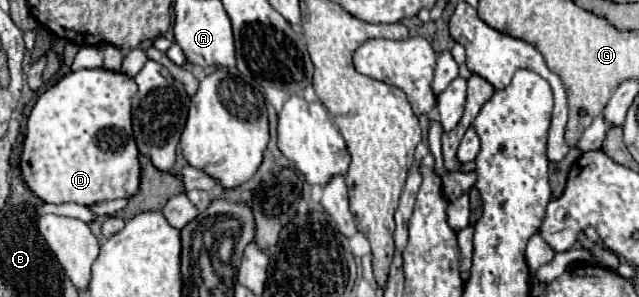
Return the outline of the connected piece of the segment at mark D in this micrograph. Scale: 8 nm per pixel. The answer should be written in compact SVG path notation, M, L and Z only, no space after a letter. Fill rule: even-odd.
M106 68L78 70L66 74L46 92L42 92L28 116L26 138L22 144L20 172L24 184L44 202L50 204L82 204L94 206L104 200L128 198L136 194L140 184L140 152L134 144L132 134L132 114L130 104L138 86L132 78L122 72L112 72Z

